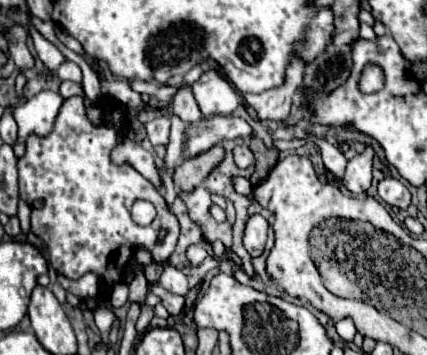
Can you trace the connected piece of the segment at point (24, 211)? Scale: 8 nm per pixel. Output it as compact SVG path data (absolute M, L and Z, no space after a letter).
M19 200L17 216L20 221L21 231L27 235L30 232L30 207L42 207L42 200L34 202L29 205L23 200Z

